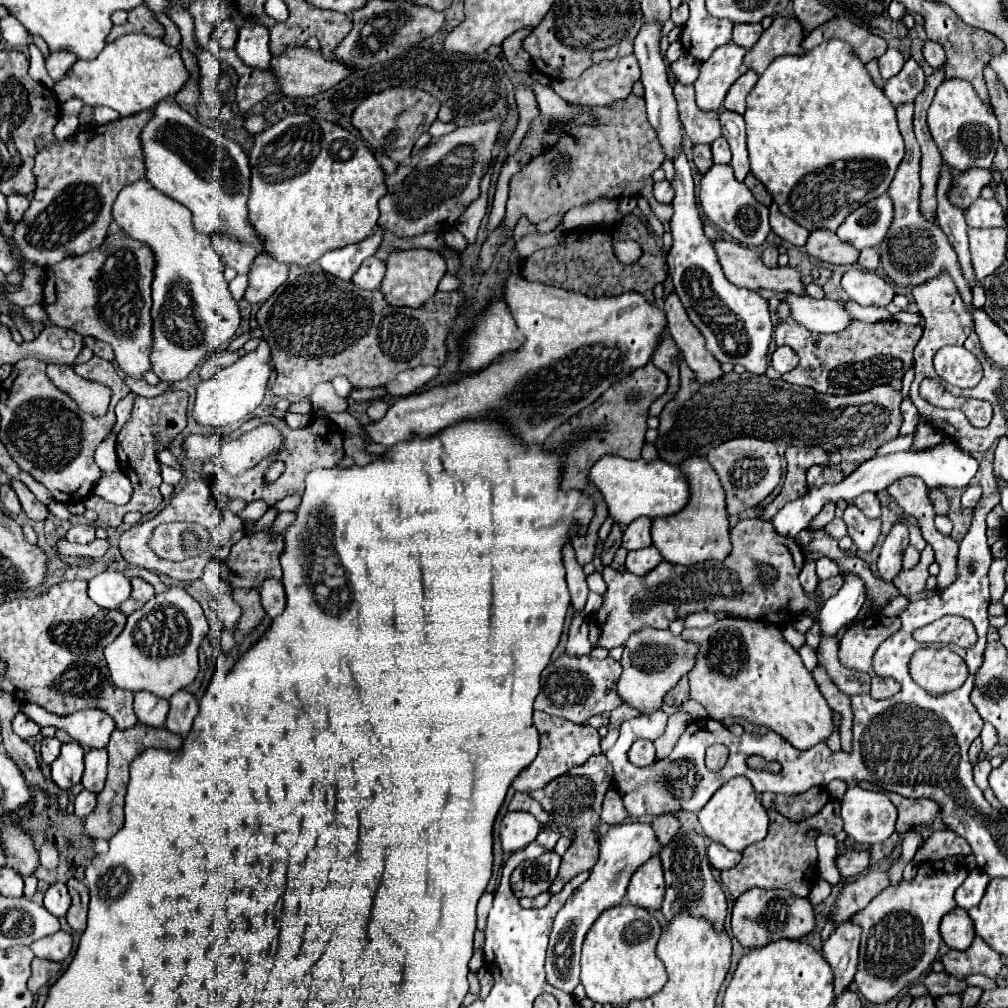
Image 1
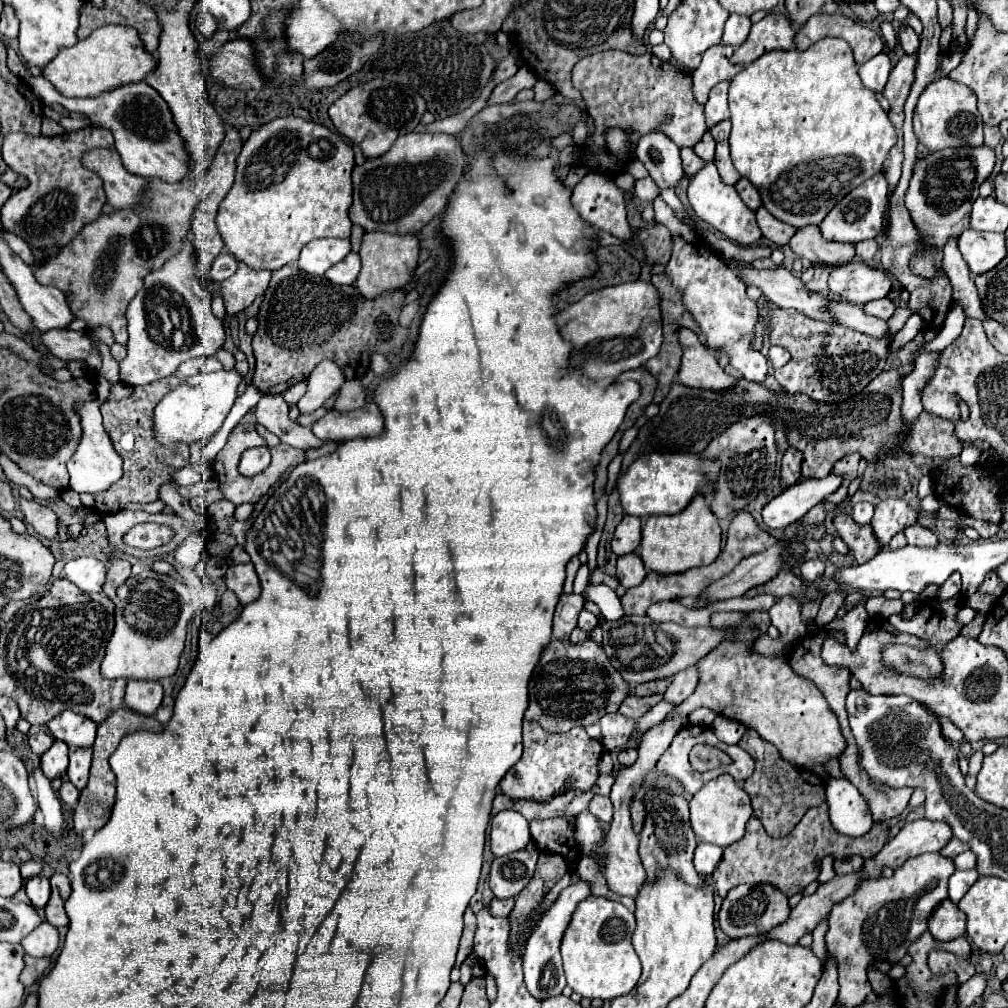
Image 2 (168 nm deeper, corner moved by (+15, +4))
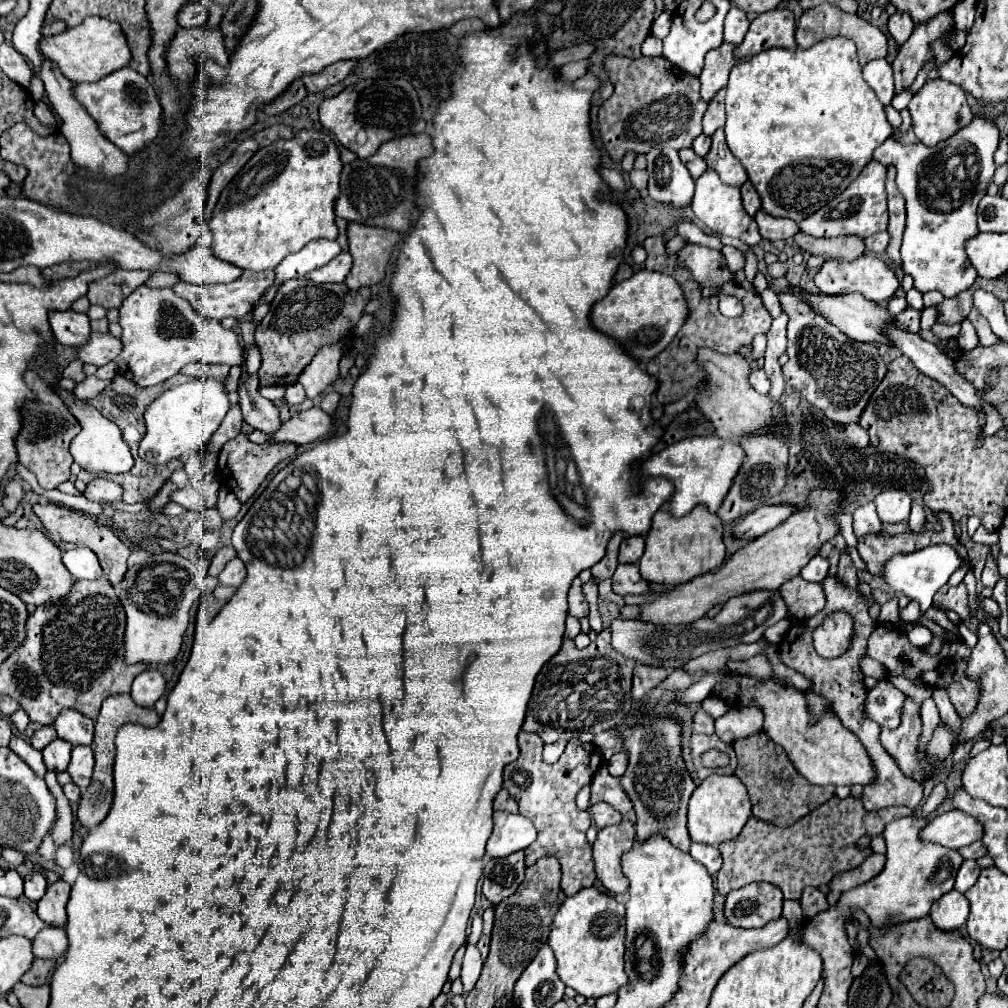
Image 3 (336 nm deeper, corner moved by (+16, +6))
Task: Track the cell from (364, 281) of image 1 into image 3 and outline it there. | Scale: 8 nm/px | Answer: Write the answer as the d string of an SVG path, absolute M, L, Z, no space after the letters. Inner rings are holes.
M340 253L336 259L332 259L332 263L320 267L318 271L310 271L306 275L306 279L314 281L314 283L342 283L346 279L350 267L352 267L350 253Z

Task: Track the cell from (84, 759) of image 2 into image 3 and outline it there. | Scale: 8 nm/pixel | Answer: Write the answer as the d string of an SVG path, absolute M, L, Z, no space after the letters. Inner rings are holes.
M72 747L72 759L68 765L68 773L80 789L86 789L90 785L92 769L94 769L92 747Z

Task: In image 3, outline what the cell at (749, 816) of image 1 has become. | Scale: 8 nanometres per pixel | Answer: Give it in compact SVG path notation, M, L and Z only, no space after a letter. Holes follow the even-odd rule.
M710 775L692 793L688 805L688 831L696 843L718 845L736 839L750 817L750 799L746 787L736 775Z

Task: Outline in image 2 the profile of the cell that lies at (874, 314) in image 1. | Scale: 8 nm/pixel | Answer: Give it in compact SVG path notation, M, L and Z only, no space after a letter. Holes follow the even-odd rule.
M879 299L879 301L863 305L863 309L865 309L865 313L869 313L873 317L881 317L883 321L887 321L895 311L895 303L889 299Z

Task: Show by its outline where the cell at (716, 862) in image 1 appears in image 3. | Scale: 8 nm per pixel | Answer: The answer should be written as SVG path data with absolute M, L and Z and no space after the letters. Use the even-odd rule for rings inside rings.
M692 843L690 847L690 855L702 863L710 875L714 875L720 867L722 867L722 857L720 857L720 851L712 845L700 845L700 843Z

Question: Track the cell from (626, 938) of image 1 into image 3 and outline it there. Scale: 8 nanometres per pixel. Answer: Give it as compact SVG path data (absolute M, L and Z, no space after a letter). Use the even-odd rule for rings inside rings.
M584 887L578 893L564 899L552 927L548 945L556 957L556 973L564 985L572 987L584 997L602 997L614 993L628 977L624 973L624 905L596 887Z

